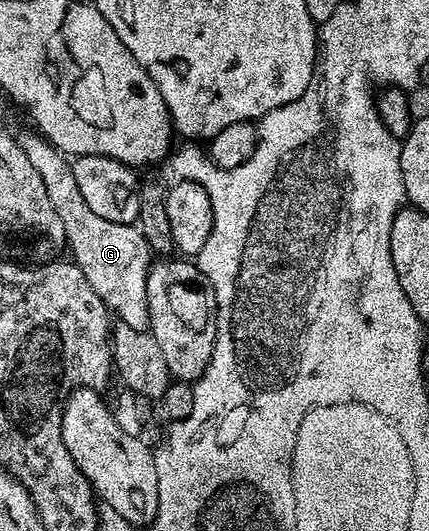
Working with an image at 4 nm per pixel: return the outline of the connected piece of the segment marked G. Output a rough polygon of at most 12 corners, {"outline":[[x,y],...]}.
{"outline":[[19,145],[45,183],[72,260],[122,324],[151,323],[153,254],[138,224],[89,211],[70,160]]}

